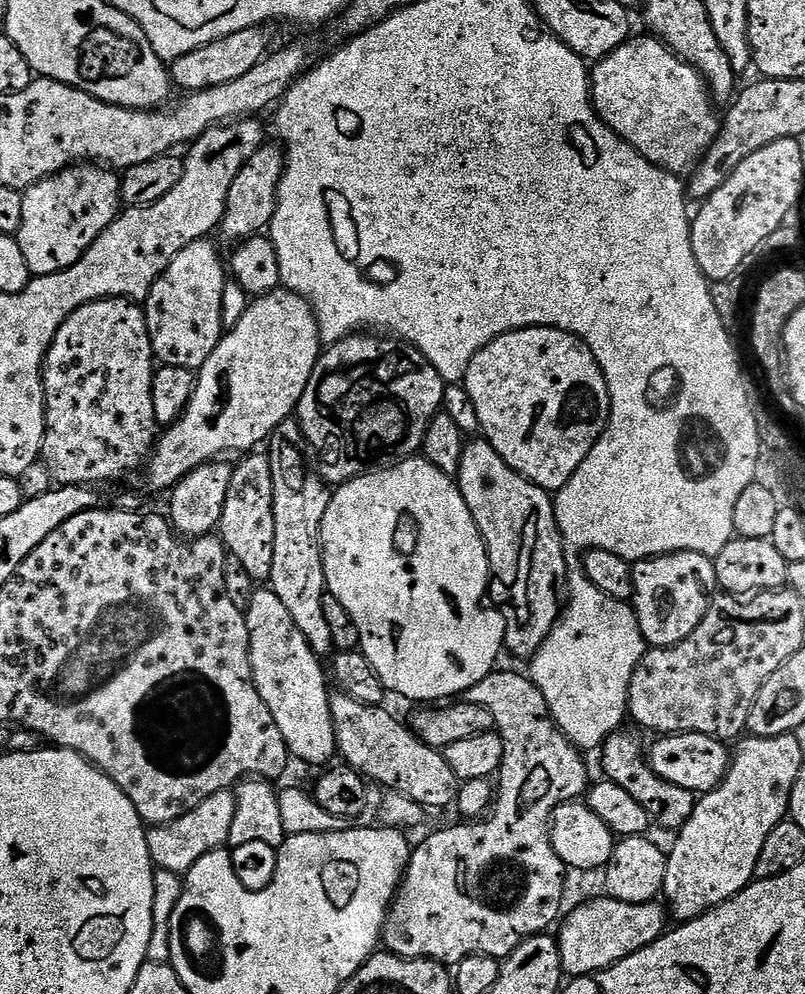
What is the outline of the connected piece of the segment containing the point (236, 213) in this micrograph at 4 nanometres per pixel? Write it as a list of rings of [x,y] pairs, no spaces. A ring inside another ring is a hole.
[[[265,143],[258,154],[254,154],[254,158],[242,166],[238,178],[234,178],[234,183],[230,185],[230,198],[226,198],[226,212],[218,229],[219,235],[229,240],[229,245],[235,246],[242,240],[261,235],[272,223],[286,163],[285,149],[279,143],[276,144]]]

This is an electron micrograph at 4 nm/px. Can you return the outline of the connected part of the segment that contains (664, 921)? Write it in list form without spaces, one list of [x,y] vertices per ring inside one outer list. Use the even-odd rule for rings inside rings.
[[[603,899],[578,905],[559,925],[560,967],[567,975],[569,972],[569,977],[589,976],[606,970],[659,940],[669,927],[670,916],[663,903],[631,904]]]

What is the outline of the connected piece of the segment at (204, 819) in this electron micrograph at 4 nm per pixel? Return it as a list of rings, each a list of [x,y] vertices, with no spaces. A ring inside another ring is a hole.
[[[235,791],[210,794],[202,806],[194,806],[182,818],[169,824],[158,824],[147,829],[148,849],[153,865],[161,872],[186,874],[202,858],[202,854],[210,854],[216,848],[225,847],[230,838],[230,826],[234,826],[234,810],[236,809]]]

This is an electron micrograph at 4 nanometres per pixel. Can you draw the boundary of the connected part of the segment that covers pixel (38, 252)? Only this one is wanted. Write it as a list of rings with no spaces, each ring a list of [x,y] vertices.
[[[95,162],[73,164],[24,189],[23,193],[22,226],[15,238],[33,276],[58,274],[58,270],[74,266],[122,211],[120,176]]]

